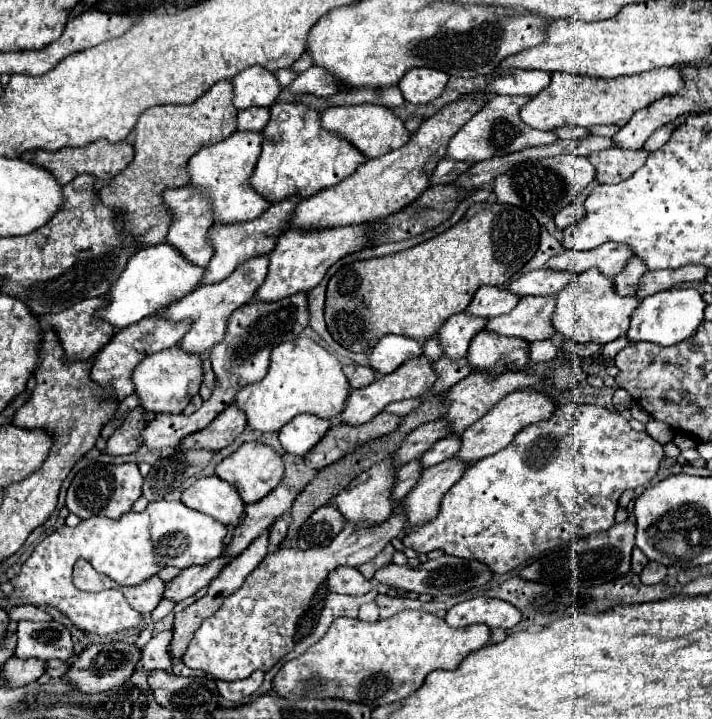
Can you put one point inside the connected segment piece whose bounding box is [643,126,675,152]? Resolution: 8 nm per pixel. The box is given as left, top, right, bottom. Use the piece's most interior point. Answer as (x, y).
(662, 135)

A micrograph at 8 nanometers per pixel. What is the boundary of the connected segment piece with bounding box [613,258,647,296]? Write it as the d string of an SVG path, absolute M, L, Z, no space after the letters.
M631 258L627 262L627 266L623 268L623 272L619 272L615 278L613 278L613 288L619 296L629 296L629 294L635 294L637 290L637 282L639 278L643 276L643 272L647 272L647 268L639 262L639 258Z

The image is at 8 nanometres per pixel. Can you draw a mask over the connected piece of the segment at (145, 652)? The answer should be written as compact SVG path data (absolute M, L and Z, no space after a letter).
M159 632L151 638L151 642L141 650L141 658L135 666L135 670L167 670L171 666L171 656L167 654L167 646L171 642L171 632Z

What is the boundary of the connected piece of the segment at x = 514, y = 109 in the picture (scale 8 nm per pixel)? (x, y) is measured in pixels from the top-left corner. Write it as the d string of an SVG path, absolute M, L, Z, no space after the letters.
M493 96L489 98L487 106L481 108L465 126L449 140L445 158L457 160L457 162L467 162L467 164L477 164L483 160L491 160L495 156L507 156L513 152L521 152L531 146L545 146L553 144L559 138L553 132L539 132L527 124L521 122L519 118L519 108L529 102L529 98L523 96Z

